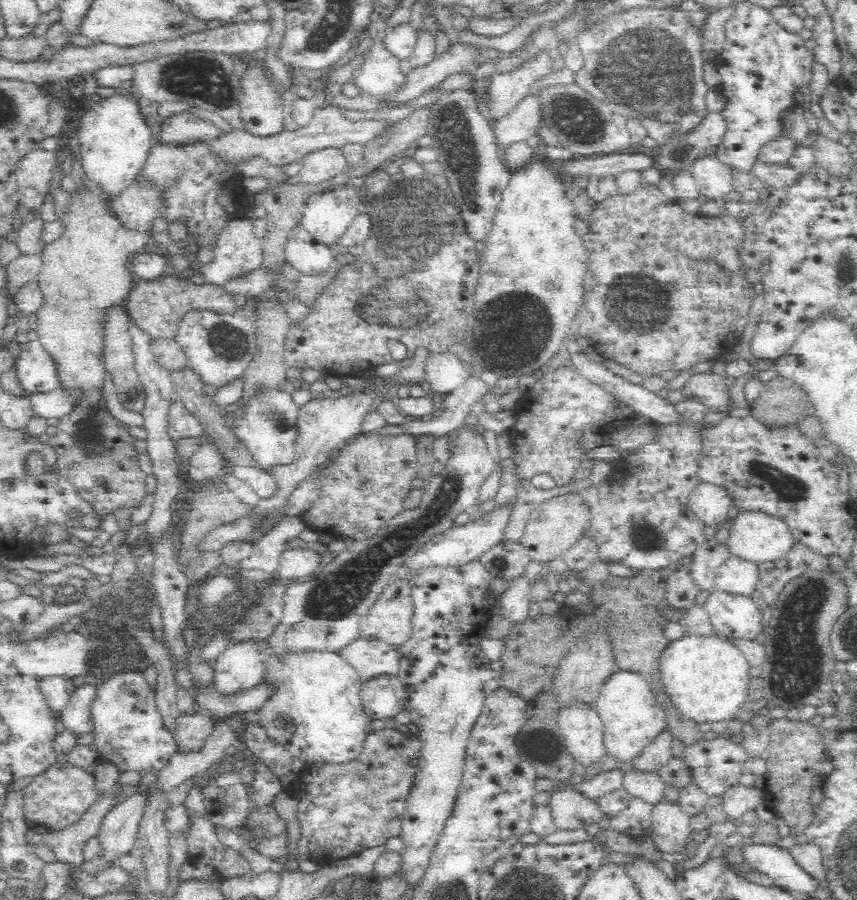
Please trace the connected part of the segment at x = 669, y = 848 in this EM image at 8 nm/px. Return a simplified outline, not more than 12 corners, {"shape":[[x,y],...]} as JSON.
{"shape":[[660,801],[651,812],[651,839],[666,854],[691,842],[690,817]]}

